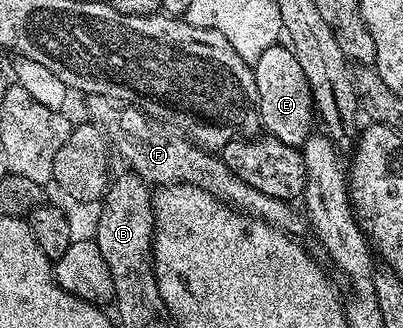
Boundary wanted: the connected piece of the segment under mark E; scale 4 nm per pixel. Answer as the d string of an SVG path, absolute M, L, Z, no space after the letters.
M278 42L263 50L263 54L259 54L251 67L257 87L257 110L261 114L261 128L279 142L300 149L314 131L315 109L307 78L303 76L303 69L299 66L299 58L295 58L292 48Z

